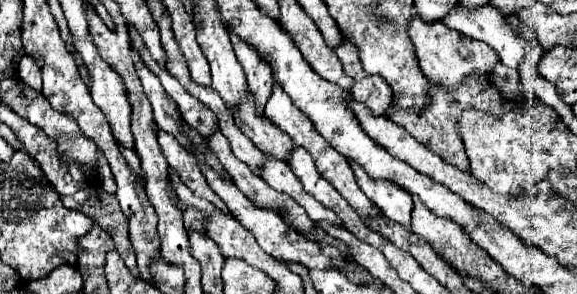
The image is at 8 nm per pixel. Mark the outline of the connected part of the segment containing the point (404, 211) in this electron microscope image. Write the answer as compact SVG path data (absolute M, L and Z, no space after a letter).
M349 159L349 165L355 173L357 185L381 209L381 213L387 219L411 229L411 209L413 209L411 195L405 189L401 189L399 185L391 183L389 179L371 179L363 171L363 167L355 163L353 159Z

